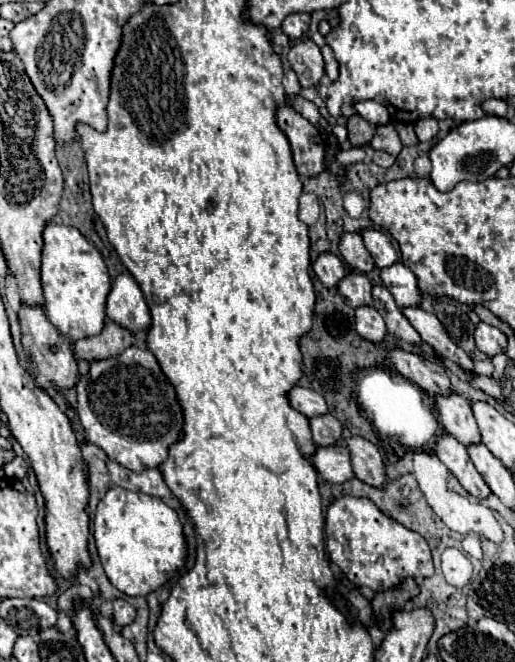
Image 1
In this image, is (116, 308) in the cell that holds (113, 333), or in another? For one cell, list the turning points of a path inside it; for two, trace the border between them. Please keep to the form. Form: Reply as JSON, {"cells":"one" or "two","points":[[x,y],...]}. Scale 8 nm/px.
{"cells":"two","points":[[106,319],[112,320],[113,322],[117,322],[117,324],[124,326],[127,330],[130,330],[134,333]]}

